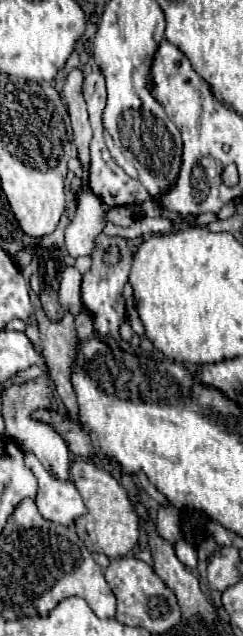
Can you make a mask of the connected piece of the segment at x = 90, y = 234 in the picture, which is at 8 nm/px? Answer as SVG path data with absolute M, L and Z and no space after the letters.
M82 189L74 219L65 230L65 248L74 258L90 256L94 249L94 237L106 225L106 211L102 201L90 191Z

